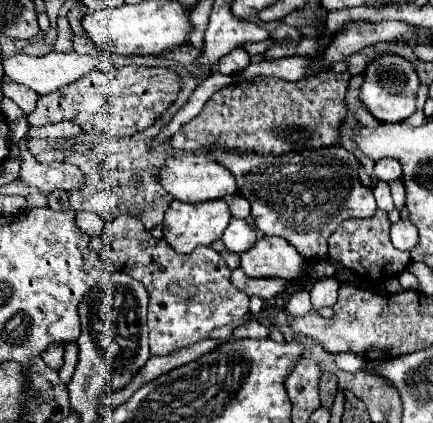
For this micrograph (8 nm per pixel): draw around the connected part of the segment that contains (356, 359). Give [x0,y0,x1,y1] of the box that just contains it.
[334,353,364,373]

